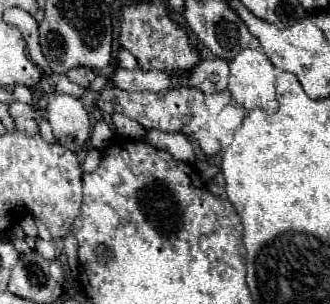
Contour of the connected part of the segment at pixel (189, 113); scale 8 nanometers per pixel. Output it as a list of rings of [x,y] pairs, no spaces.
[[[181,85],[181,87],[173,87],[167,91],[159,91],[159,93],[151,93],[151,91],[143,91],[143,93],[125,93],[119,91],[115,87],[105,87],[95,105],[107,113],[115,109],[119,109],[123,115],[135,119],[139,125],[143,125],[145,129],[159,129],[165,133],[183,133],[189,137],[195,137],[195,141],[199,143],[201,151],[205,157],[213,157],[221,151],[221,143],[219,139],[211,137],[207,133],[207,111],[205,111],[205,95],[201,89],[197,87],[189,87],[189,85]]]

